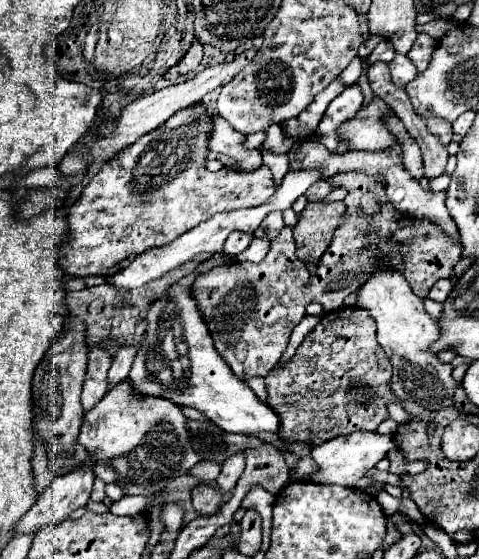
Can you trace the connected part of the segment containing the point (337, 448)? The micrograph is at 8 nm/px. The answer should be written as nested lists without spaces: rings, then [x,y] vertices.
[[[356,431],[352,435],[336,437],[332,441],[326,441],[312,449],[312,459],[320,465],[320,471],[312,475],[314,483],[322,485],[352,485],[356,487],[356,481],[364,477],[378,461],[382,461],[390,449],[394,449],[394,435],[382,435],[378,431]]]

